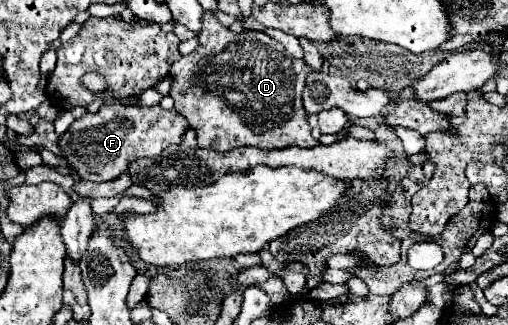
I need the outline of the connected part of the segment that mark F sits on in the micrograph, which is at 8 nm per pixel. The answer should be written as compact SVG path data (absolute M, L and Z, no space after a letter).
M105 103L97 113L85 113L59 137L61 155L77 171L81 181L113 181L141 157L159 157L169 145L179 145L189 123L175 109L165 111L159 105L121 105Z

